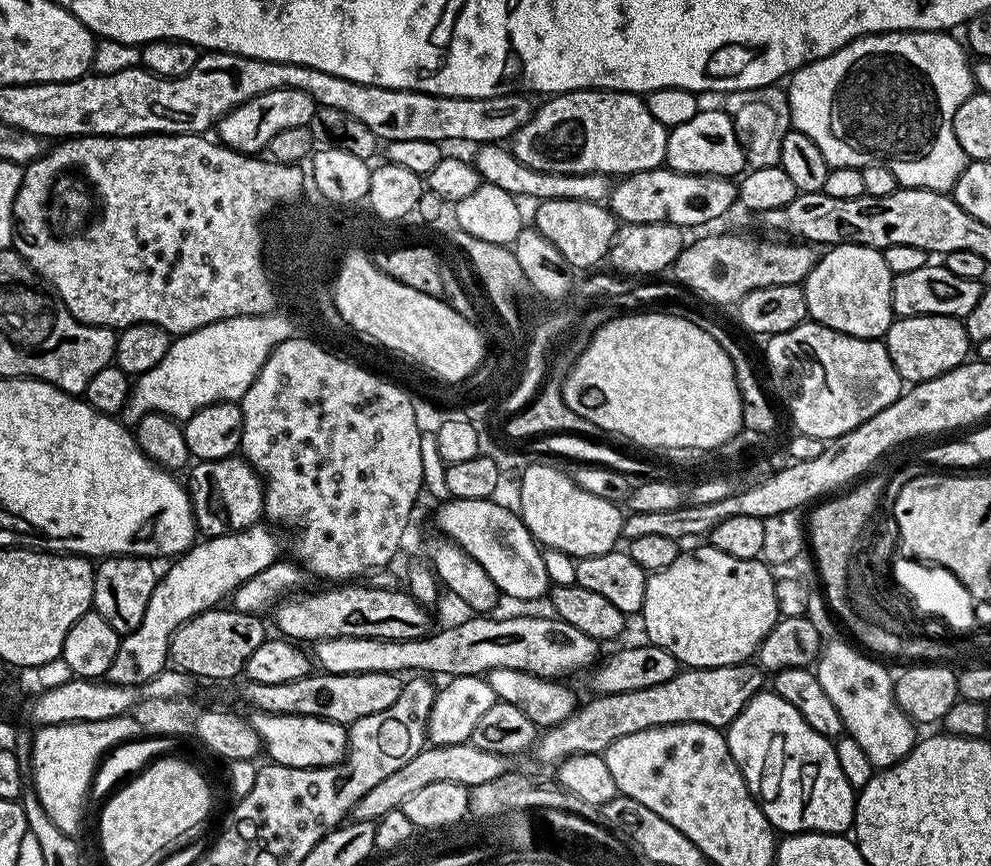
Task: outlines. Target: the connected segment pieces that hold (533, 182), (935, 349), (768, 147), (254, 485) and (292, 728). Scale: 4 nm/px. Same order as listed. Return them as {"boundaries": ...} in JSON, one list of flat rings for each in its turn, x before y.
{"boundaries":[[[503,143,481,144,475,149,474,163,481,181,506,190,515,198,529,196,532,202,541,200,577,200,578,202,594,202,604,204,612,195,614,180,607,172,591,172,590,174,554,174,534,170,522,162]],[[901,316,893,319,886,333,888,353,901,381,919,382,946,374,970,356,968,331,954,316]],[[776,84,765,88,751,88,741,92,729,92,723,97,723,111,734,122,734,130,744,145,744,158,748,168,761,168,779,164,782,154,782,138,792,128,792,111,787,91]],[[239,455,227,456,221,460,202,460,193,463,191,468,192,473,186,479,188,499,192,501,196,527,205,537,221,536,227,532,247,532,250,526,261,523,264,516,264,481,247,460]],[[253,711,250,723,260,735,263,751,274,764,295,768,331,768,348,753,348,728,317,716,275,716]]]}

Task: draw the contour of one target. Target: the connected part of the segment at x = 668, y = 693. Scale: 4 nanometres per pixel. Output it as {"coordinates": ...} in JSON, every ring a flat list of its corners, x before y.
{"coordinates":[[752,662,718,666,717,668,685,667,677,672,670,682,662,682,662,686,646,686,646,690,630,690,622,694,602,696,593,695,589,704,581,703,566,722,558,722,552,728,545,728,539,733,534,745,536,760,540,764,557,766,572,755,603,754,618,738,626,738,626,734,638,734,638,730,661,728,671,724,705,724,711,728,727,729,729,724,742,714,742,710,758,693,765,691,766,673,763,668]]}

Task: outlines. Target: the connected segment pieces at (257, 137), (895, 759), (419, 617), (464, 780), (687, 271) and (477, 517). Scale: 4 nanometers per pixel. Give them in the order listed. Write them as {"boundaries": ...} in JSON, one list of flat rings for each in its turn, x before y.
{"boundaries":[[[293,88,270,90,266,94,258,94,254,98,250,98,250,102,238,106,232,112,227,112,220,120,218,125,219,143,234,149,235,152,263,153,268,147,270,138,274,138,274,134,279,134,282,130,294,130,294,126,308,127,314,118,317,107,314,98,310,98,310,94]],[[832,640,829,644,827,641,821,647,820,655,816,657,814,671,822,690,826,690,830,702,834,702,838,718,842,718,844,732,852,736,858,746,862,746,873,769,883,770,902,762,902,758,910,754,918,739,918,728,896,704,893,673,888,673,876,661,879,659,857,650,845,640]],[[348,582,343,586,327,588,330,589,326,592,312,592,309,596,292,594,276,605,274,615,281,637,293,642,315,642,330,638,417,640,429,635,429,609,418,603,407,591,374,588,364,582]],[[471,742,467,744,451,744,442,746,441,744,432,744,426,746,406,766,394,770,387,778,382,778,378,786,374,786,367,794,362,794,358,802,352,807,350,813,351,819,380,821,388,811,403,809,404,803,411,795,418,793,418,790,424,786,433,785,434,782,452,782,460,783,462,786,471,789,476,786,482,786,486,782,494,782,502,774,510,771,509,757,490,754,486,750,478,750]],[[720,232,717,236,700,236,693,244,692,241,685,243,682,254,678,254,678,258,671,266,671,279,681,289,689,288,694,295,701,296,712,304,729,304,729,306,739,304,742,298,746,298,746,294,762,290,766,286,803,285,810,270,814,270,816,265,817,249,807,242,789,242,784,238,768,239,772,240,763,240,760,236,735,236,732,232]],[[448,499,438,506,436,522,445,537,455,541,493,578,501,593,526,601,543,599,550,590,543,551,519,515,492,499]]]}

